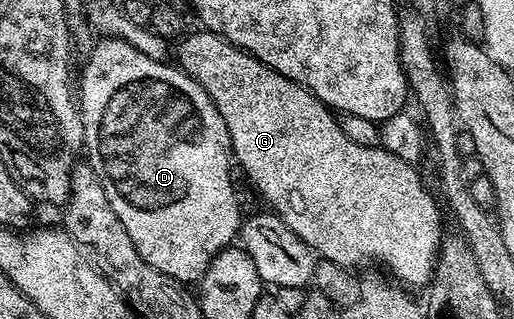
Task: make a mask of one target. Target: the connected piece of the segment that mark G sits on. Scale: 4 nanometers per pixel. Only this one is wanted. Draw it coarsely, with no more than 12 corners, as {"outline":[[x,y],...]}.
{"outline":[[224,37],[175,64],[265,206],[323,260],[436,265],[439,200]]}

